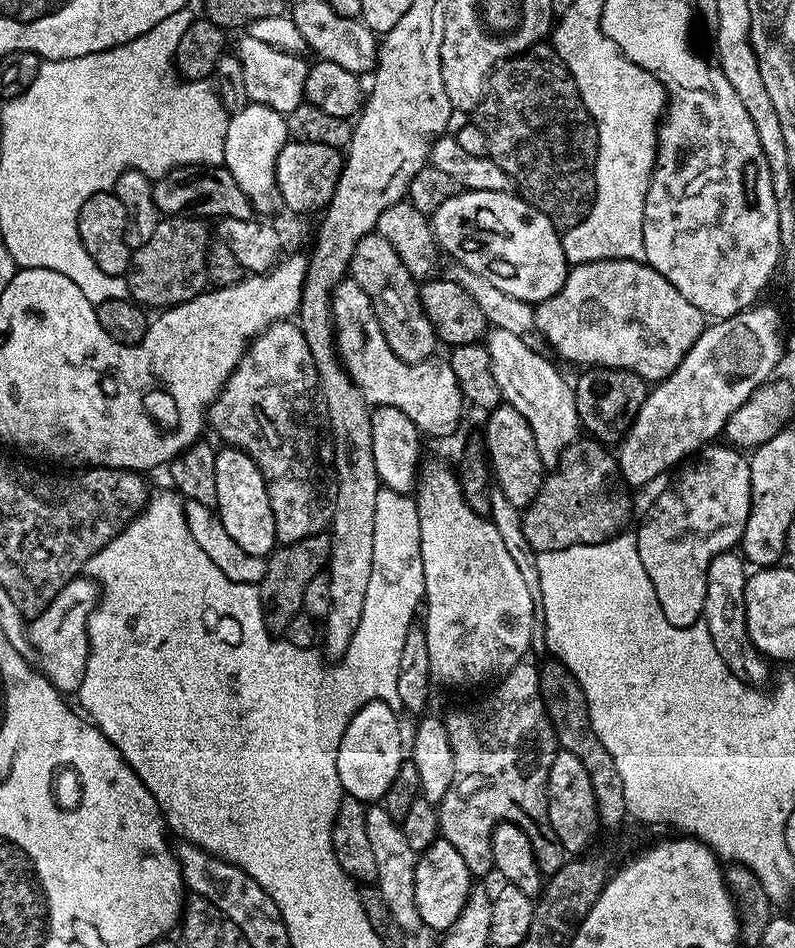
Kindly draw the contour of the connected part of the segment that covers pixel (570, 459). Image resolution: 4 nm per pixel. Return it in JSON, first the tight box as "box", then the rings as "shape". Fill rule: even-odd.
{"box":[522,438,632,554],"shape":[[[578,438],[570,446],[566,446],[566,450],[562,450],[560,460],[555,468],[551,469],[545,475],[542,486],[538,490],[538,498],[534,498],[534,502],[530,502],[528,508],[523,509],[522,512],[522,534],[526,534],[526,542],[530,542],[530,546],[537,554],[542,552],[549,552],[550,550],[566,550],[575,544],[600,544],[604,540],[611,540],[613,536],[619,536],[625,531],[624,523],[628,520],[628,511],[631,510],[632,504],[620,492],[611,492],[608,487],[612,484],[612,479],[615,481],[618,476],[618,469],[616,467],[615,455],[605,445],[601,444],[599,440],[591,438]]]}

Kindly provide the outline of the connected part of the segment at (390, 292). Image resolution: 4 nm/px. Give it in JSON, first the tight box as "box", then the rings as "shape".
{"box":[350,230,437,364],"shape":[[[373,230],[370,235],[360,239],[358,246],[354,246],[350,276],[358,282],[358,286],[362,286],[362,290],[366,290],[378,322],[386,334],[386,342],[397,358],[407,364],[421,364],[437,355],[436,331],[420,305],[418,282],[410,274],[410,270],[402,266],[398,250],[394,250],[394,246],[386,242],[386,238]]]}

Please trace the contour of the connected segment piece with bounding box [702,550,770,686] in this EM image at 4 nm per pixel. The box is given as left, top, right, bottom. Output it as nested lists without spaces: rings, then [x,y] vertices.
[[[725,550],[712,559],[706,574],[702,623],[710,630],[710,638],[714,638],[714,646],[718,646],[718,654],[722,654],[722,662],[726,662],[728,669],[746,684],[764,686],[770,664],[754,646],[746,626],[746,582],[749,575],[746,561],[739,551]]]

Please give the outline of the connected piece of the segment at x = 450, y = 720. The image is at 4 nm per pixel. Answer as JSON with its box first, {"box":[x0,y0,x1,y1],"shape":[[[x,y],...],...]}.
{"box":[438,663,566,878],"shape":[[[528,663],[515,664],[506,675],[499,677],[495,685],[497,688],[489,696],[482,697],[473,708],[456,708],[449,716],[443,717],[454,754],[454,774],[450,790],[446,790],[438,805],[440,836],[448,840],[458,854],[462,854],[462,862],[466,862],[476,878],[493,871],[490,842],[492,830],[497,824],[513,824],[528,835],[540,871],[545,877],[553,876],[566,859],[562,842],[558,842],[558,834],[554,834],[554,826],[550,826],[548,817],[548,779],[558,745],[554,726],[540,693],[540,669],[535,663]]]}

